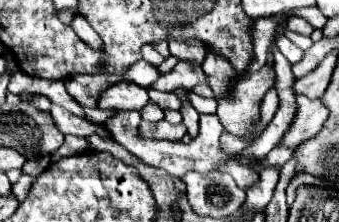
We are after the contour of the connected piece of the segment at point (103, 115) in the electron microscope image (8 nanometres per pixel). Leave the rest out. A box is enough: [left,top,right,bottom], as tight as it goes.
[85,108,115,124]

